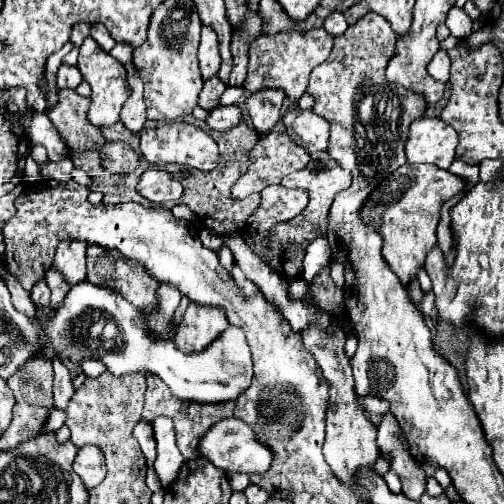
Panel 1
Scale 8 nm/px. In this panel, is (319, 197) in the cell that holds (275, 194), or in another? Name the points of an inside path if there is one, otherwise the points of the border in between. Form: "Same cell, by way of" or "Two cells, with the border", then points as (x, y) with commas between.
Two cells, with the border (281, 183), (289, 188), (307, 188), (309, 192), (309, 203), (302, 213), (294, 218)

